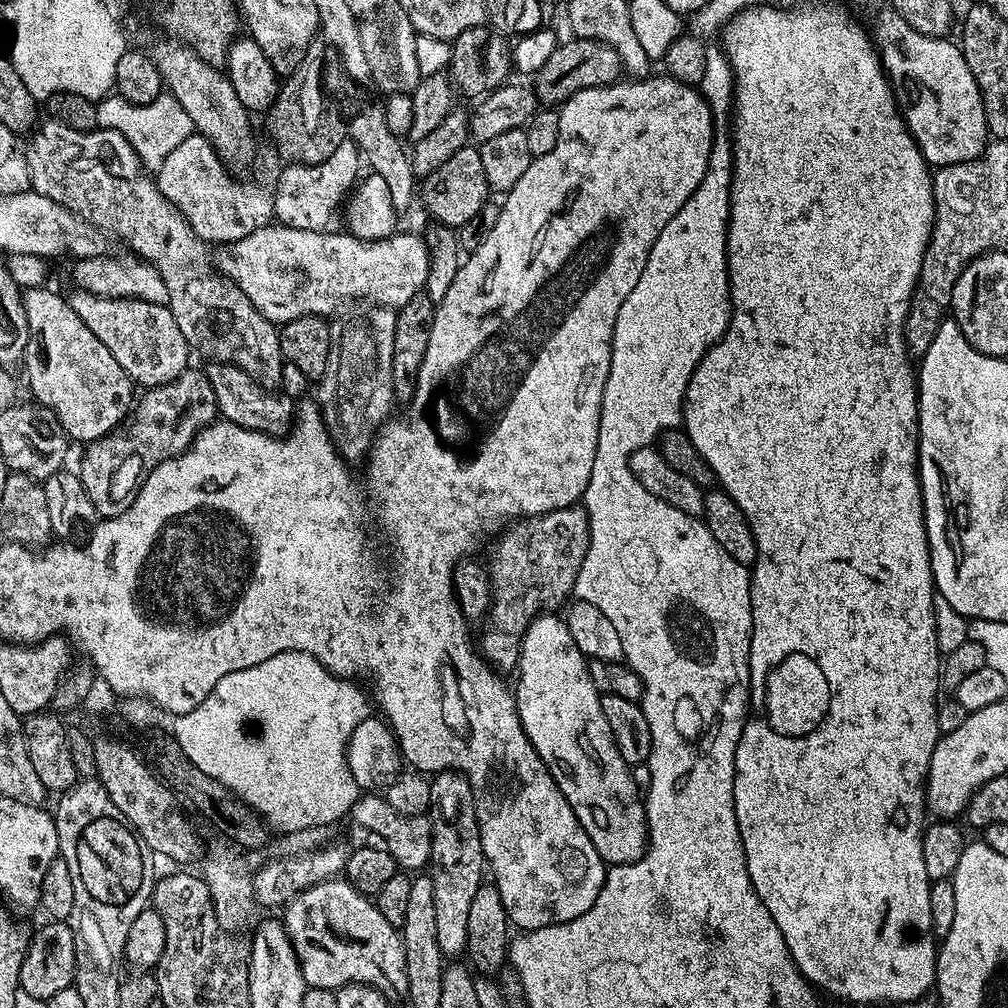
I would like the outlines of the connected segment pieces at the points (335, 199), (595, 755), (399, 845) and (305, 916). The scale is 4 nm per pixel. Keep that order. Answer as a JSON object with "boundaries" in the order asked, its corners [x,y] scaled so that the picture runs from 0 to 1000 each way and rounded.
{"boundaries":[[[[342,137],[335,148],[321,162],[281,164],[276,175],[271,195],[271,213],[286,226],[296,228],[322,229],[331,206],[348,189],[356,178],[359,152],[347,137]]],[[[552,609],[533,611],[516,638],[516,658],[510,667],[516,719],[534,752],[538,752],[542,764],[550,772],[554,784],[558,784],[562,796],[565,796],[565,804],[569,804],[573,815],[577,815],[577,823],[585,827],[585,835],[589,835],[589,843],[593,843],[600,858],[628,857],[643,841],[643,813],[637,786],[629,778],[627,763],[617,752],[609,728],[605,728],[601,708],[597,708],[597,688],[589,681],[589,673],[585,673],[584,656],[577,645],[569,641],[563,614],[556,612],[555,615],[554,612]]],[[[361,788],[350,795],[345,806],[345,831],[350,840],[382,844],[391,851],[394,860],[414,864],[426,856],[429,848],[429,816],[424,809],[396,809],[377,788]]],[[[330,871],[308,879],[303,885],[297,885],[291,893],[287,893],[281,905],[280,916],[290,933],[290,940],[294,944],[305,979],[332,982],[344,976],[370,976],[389,994],[404,985],[401,936],[397,934],[395,922],[387,919],[387,915],[379,911],[372,896],[366,890],[360,889],[344,872]]]]}

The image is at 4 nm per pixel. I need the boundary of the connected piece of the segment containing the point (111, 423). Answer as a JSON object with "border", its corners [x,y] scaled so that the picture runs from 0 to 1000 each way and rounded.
{"border":[[[30,286],[23,291],[28,338],[22,366],[28,372],[28,385],[36,392],[35,400],[51,410],[64,434],[82,438],[99,437],[118,426],[128,412],[133,378],[117,363],[113,351],[97,339],[89,323],[73,312],[70,301],[49,286]]]}

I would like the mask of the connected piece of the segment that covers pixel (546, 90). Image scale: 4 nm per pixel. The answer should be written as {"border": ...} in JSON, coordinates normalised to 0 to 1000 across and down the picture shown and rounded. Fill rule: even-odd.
{"border":[[[563,38],[549,50],[542,63],[530,74],[530,90],[533,100],[540,105],[555,105],[582,87],[596,87],[602,83],[612,82],[616,78],[617,68],[613,50],[601,46],[592,40]]]}

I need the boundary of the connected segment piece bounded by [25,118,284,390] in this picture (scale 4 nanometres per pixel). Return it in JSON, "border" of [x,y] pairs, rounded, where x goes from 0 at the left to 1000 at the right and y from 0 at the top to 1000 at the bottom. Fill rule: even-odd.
{"border":[[[55,117],[46,119],[35,126],[25,144],[31,188],[65,204],[104,233],[123,238],[132,251],[152,261],[168,289],[166,304],[173,313],[181,333],[193,350],[198,349],[204,357],[210,359],[234,361],[263,385],[273,386],[278,380],[282,361],[275,322],[268,320],[230,278],[222,277],[215,270],[206,240],[192,232],[191,225],[185,220],[180,210],[157,188],[154,176],[143,166],[129,141],[112,127],[77,130]]]}

